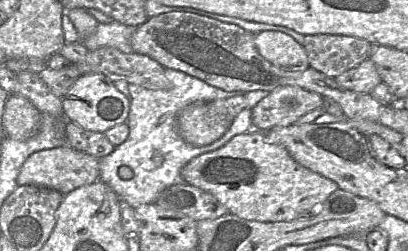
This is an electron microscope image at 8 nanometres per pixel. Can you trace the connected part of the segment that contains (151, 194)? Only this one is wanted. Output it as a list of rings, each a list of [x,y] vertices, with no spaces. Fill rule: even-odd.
[[[165,68],[164,70],[167,79],[170,82],[170,88],[166,90],[151,90],[140,87],[138,85],[129,84],[128,91],[130,95],[130,110],[126,124],[129,127],[129,135],[127,139],[120,145],[115,146],[114,150],[103,157],[98,158],[98,166],[100,170],[99,180],[106,183],[119,196],[120,200],[125,201],[130,206],[134,203],[153,204],[158,195],[160,186],[166,188],[177,183],[182,183],[181,170],[195,157],[204,154],[204,148],[195,147],[185,142],[178,132],[178,115],[188,105],[197,101],[213,101],[217,99],[227,99],[238,94],[245,94],[237,91],[227,92],[217,87],[208,85],[204,81],[187,75],[183,72]],[[120,164],[127,164],[133,172],[133,177],[128,180],[123,180],[118,175]]]

